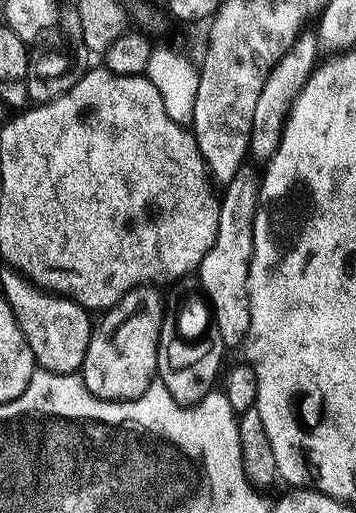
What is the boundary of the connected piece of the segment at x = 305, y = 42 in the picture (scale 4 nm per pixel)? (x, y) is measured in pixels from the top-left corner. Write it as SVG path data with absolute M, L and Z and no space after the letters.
M313 31L302 32L297 42L275 63L267 75L267 83L263 83L263 91L259 93L259 103L255 103L253 126L249 136L249 152L252 160L268 163L275 155L281 143L281 133L285 130L285 120L289 111L297 101L297 96L303 91L307 79L313 74L319 61L317 34Z

